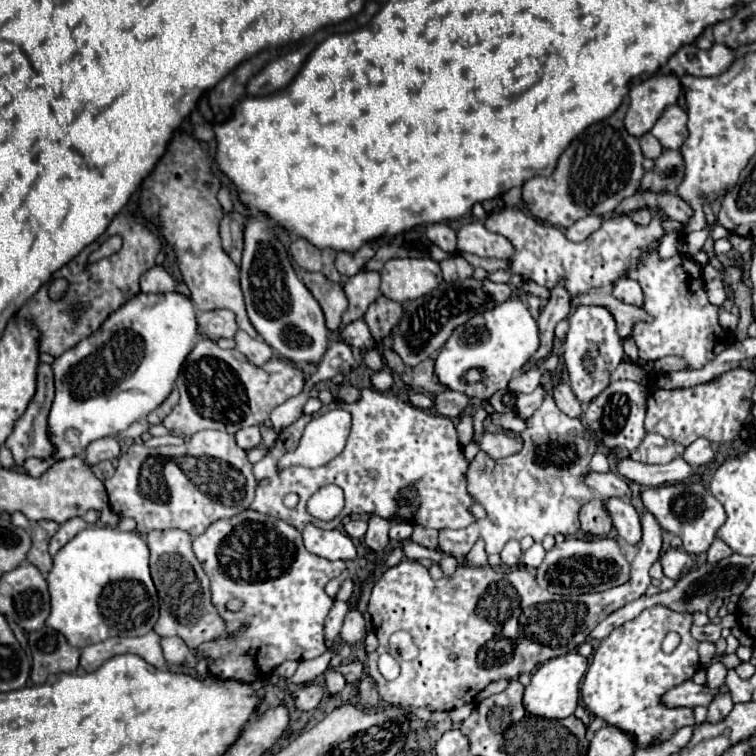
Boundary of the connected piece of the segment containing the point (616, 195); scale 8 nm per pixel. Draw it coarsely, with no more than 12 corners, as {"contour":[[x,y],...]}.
{"contour":[[623,112],[589,126],[549,178],[531,216],[567,228],[639,190],[643,154]]}

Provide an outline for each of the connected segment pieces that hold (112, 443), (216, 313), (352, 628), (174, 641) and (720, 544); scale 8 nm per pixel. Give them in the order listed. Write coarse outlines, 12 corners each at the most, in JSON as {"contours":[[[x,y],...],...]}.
{"contours":[[[101,438],[87,446],[83,460],[95,466],[119,456],[115,438]],[[231,310],[197,312],[197,322],[211,340],[233,338]],[[353,600],[345,616],[339,638],[359,644],[367,634],[367,620]],[[179,637],[161,638],[169,664],[195,666],[197,658]],[[719,538],[711,544],[707,560],[719,562],[733,554],[731,546]]]}

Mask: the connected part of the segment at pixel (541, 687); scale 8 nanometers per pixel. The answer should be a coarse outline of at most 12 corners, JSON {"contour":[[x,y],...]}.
{"contour":[[579,652],[543,662],[525,688],[527,712],[567,718],[589,660]]}

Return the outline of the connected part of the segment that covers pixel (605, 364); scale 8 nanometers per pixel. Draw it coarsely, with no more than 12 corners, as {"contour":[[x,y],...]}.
{"contour":[[607,308],[569,318],[565,368],[575,398],[591,404],[623,360]]}

